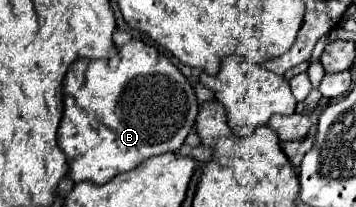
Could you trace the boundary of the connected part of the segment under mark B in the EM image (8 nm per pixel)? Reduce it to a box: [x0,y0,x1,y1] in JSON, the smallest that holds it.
[58,39,198,185]

